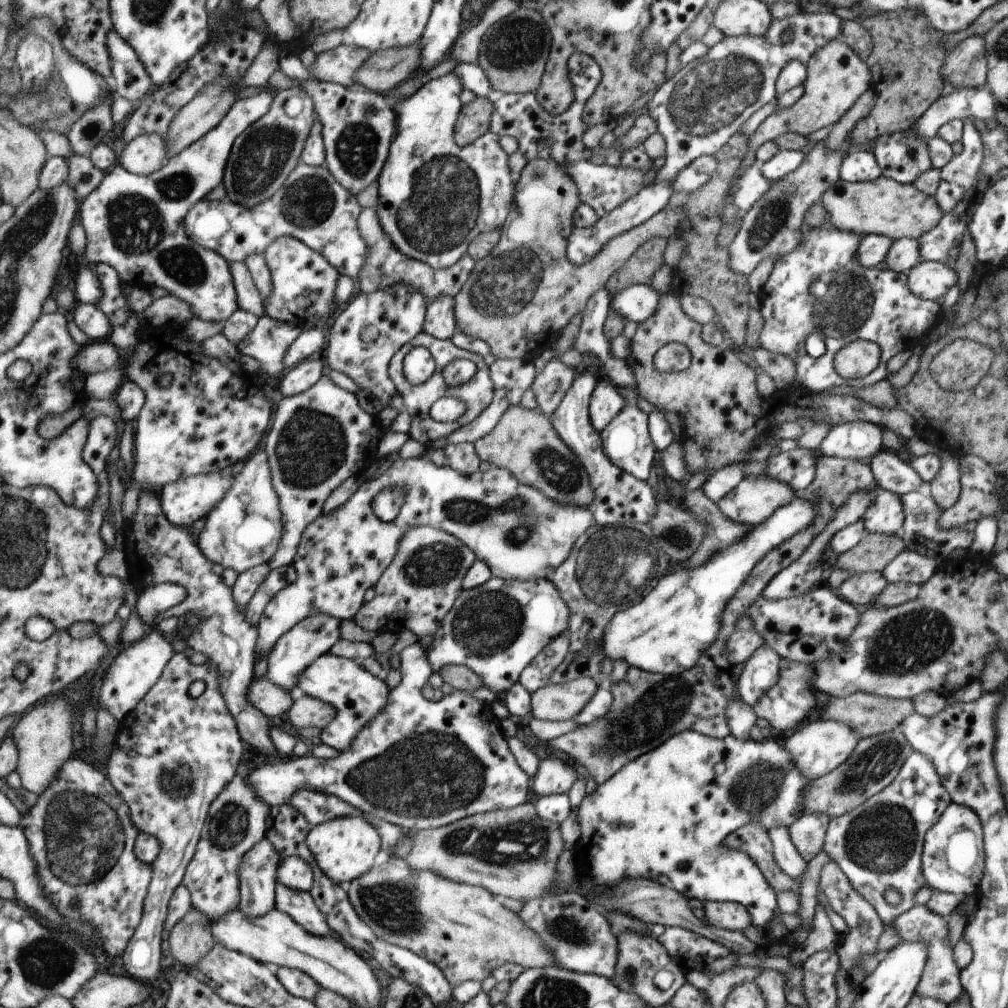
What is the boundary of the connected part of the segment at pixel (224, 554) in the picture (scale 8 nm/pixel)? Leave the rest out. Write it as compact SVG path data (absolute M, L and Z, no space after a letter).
M266 445L236 467L234 484L205 518L198 536L198 546L208 560L241 574L274 559L282 544L285 516L273 478Z

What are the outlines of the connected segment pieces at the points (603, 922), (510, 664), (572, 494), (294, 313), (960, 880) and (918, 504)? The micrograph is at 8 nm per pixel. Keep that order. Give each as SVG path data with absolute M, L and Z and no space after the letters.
M574 889L563 894L528 899L523 902L518 918L526 928L537 934L539 941L546 946L546 950L554 954L554 960L558 962L559 968L575 973L606 977L609 980L614 976L615 964L618 963L617 938L610 932L609 921L606 920L603 912L579 896Z
M490 577L482 586L473 589L463 588L454 607L447 612L438 631L431 636L431 645L424 652L426 662L435 673L445 666L467 666L481 680L483 687L500 698L518 683L520 672L547 644L567 633L569 620L570 610L562 600L557 587L548 578L502 580Z
M520 405L508 407L497 425L474 445L474 453L495 467L509 470L523 485L537 489L551 501L565 505L589 508L594 503L594 488L581 462L569 446L554 432L548 416L538 410L523 409Z
M287 236L277 238L264 253L269 266L274 288L266 299L266 315L281 323L305 327L312 317L321 317L331 322L329 316L334 312L335 292L342 274L327 261L327 258L304 241Z
M950 802L938 822L925 835L921 868L925 886L933 891L953 894L963 898L975 894L984 872L984 852L981 848L982 826L973 810Z
M910 491L901 496L901 504L905 516L905 523L902 525L901 538L905 542L905 550L931 558L937 562L949 559L951 552L955 550L968 551L973 534L971 531L964 531L961 527L942 528L938 524L942 508L938 506L929 496L923 496L917 491Z

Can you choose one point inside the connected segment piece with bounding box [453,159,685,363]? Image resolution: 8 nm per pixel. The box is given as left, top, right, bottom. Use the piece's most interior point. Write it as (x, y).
(517, 299)

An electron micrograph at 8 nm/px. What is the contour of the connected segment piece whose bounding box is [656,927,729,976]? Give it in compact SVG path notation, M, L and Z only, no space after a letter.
M665 927L665 932L656 940L685 976L693 970L706 968L729 953L722 945L680 927Z

